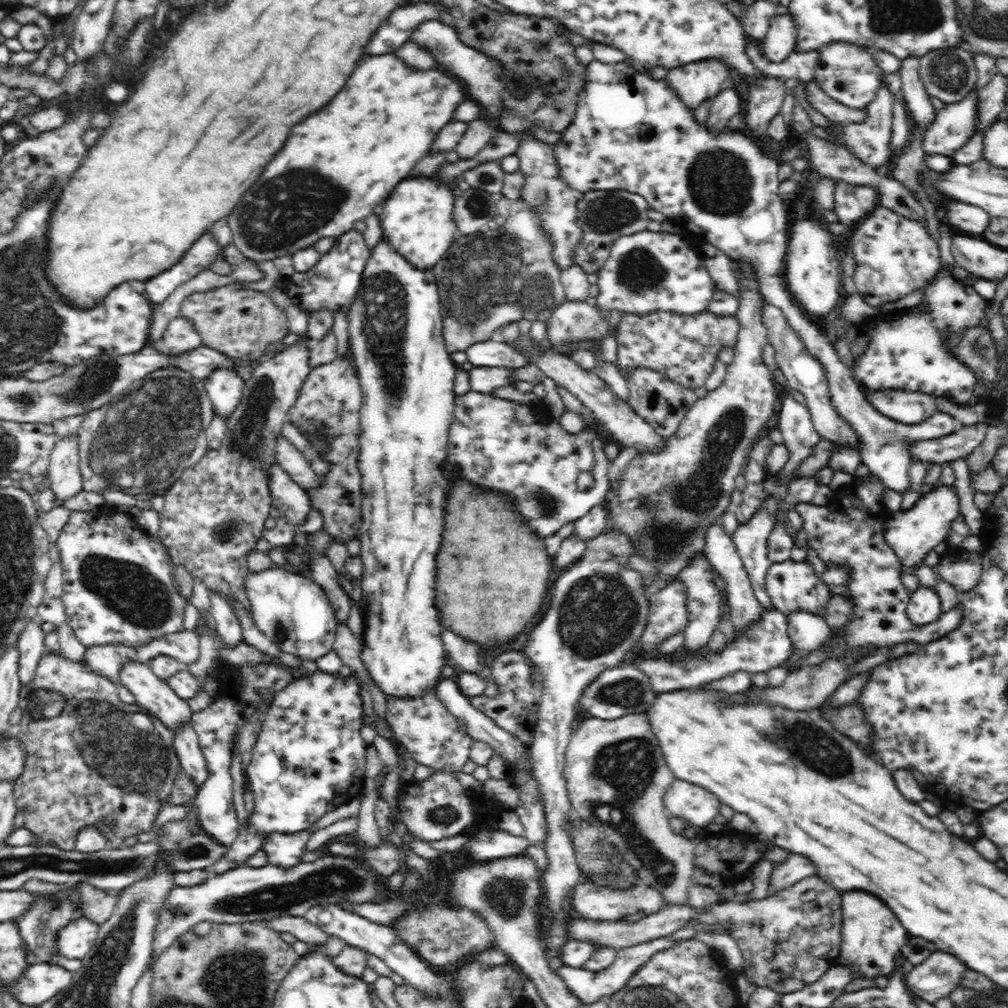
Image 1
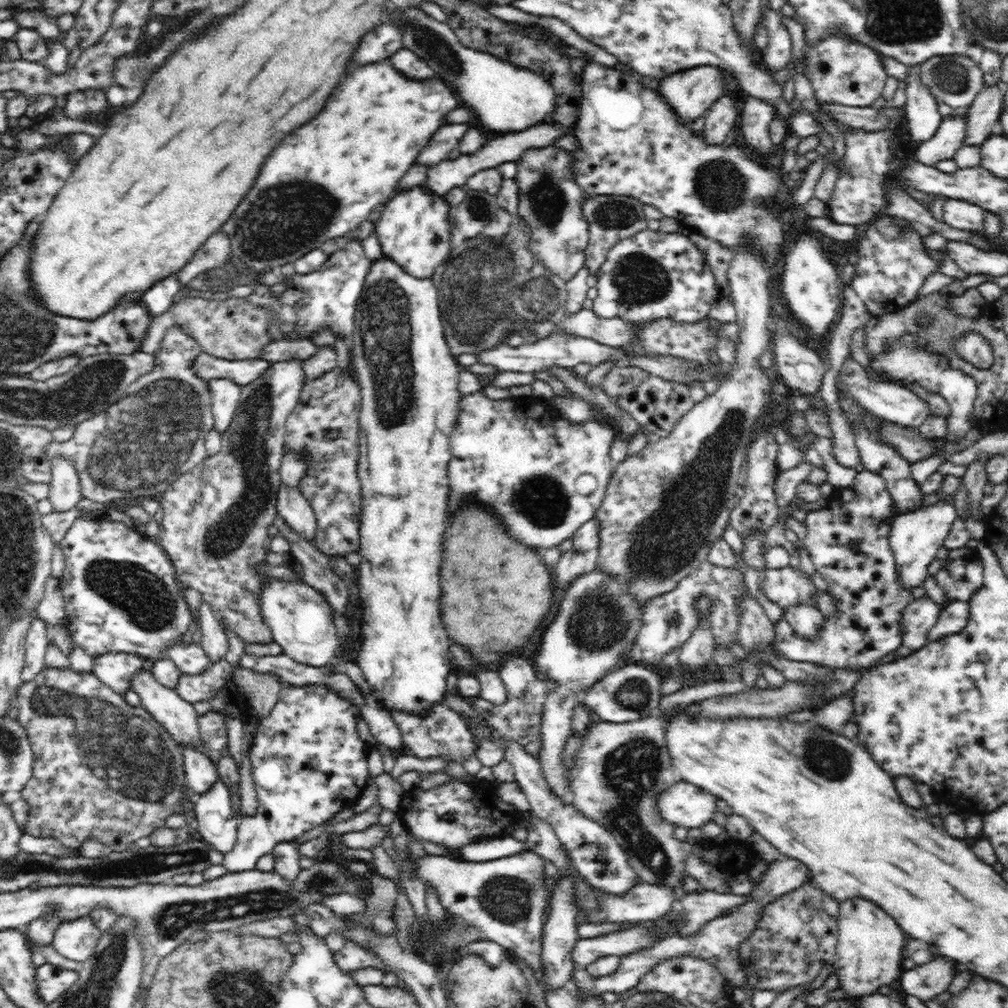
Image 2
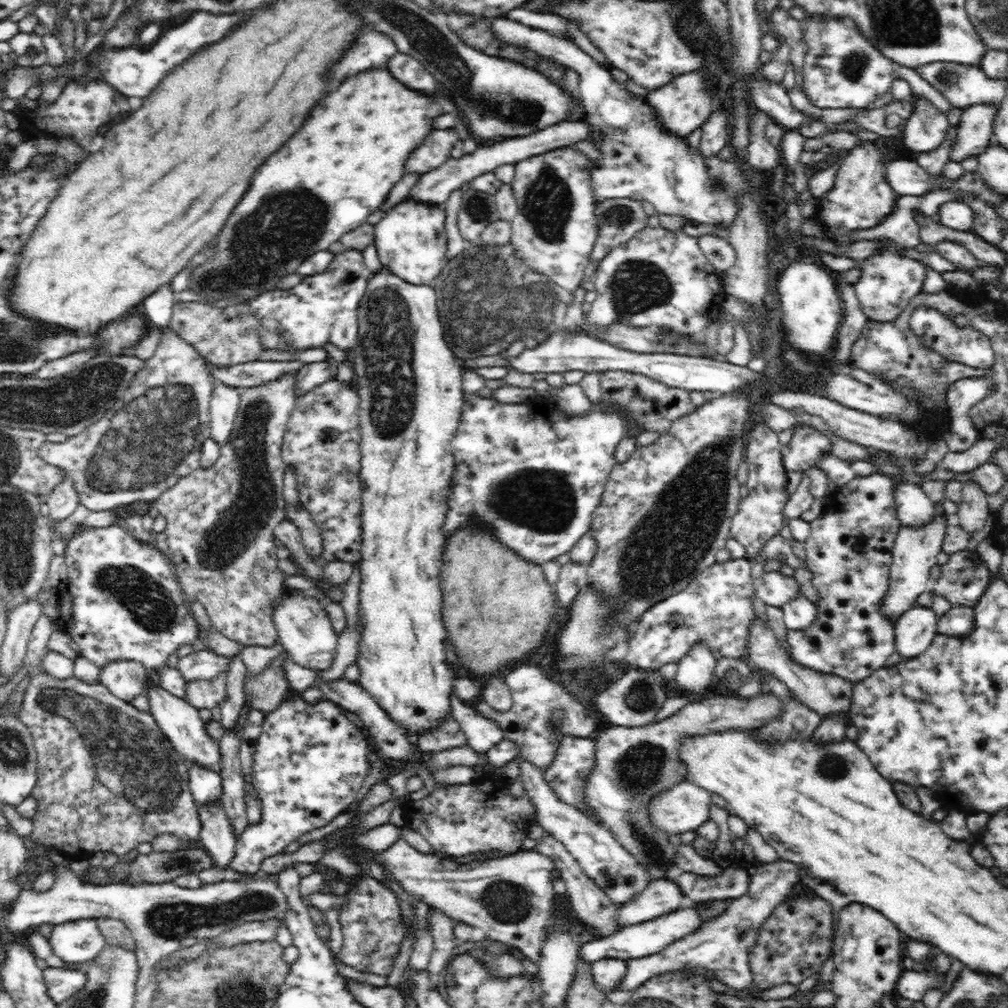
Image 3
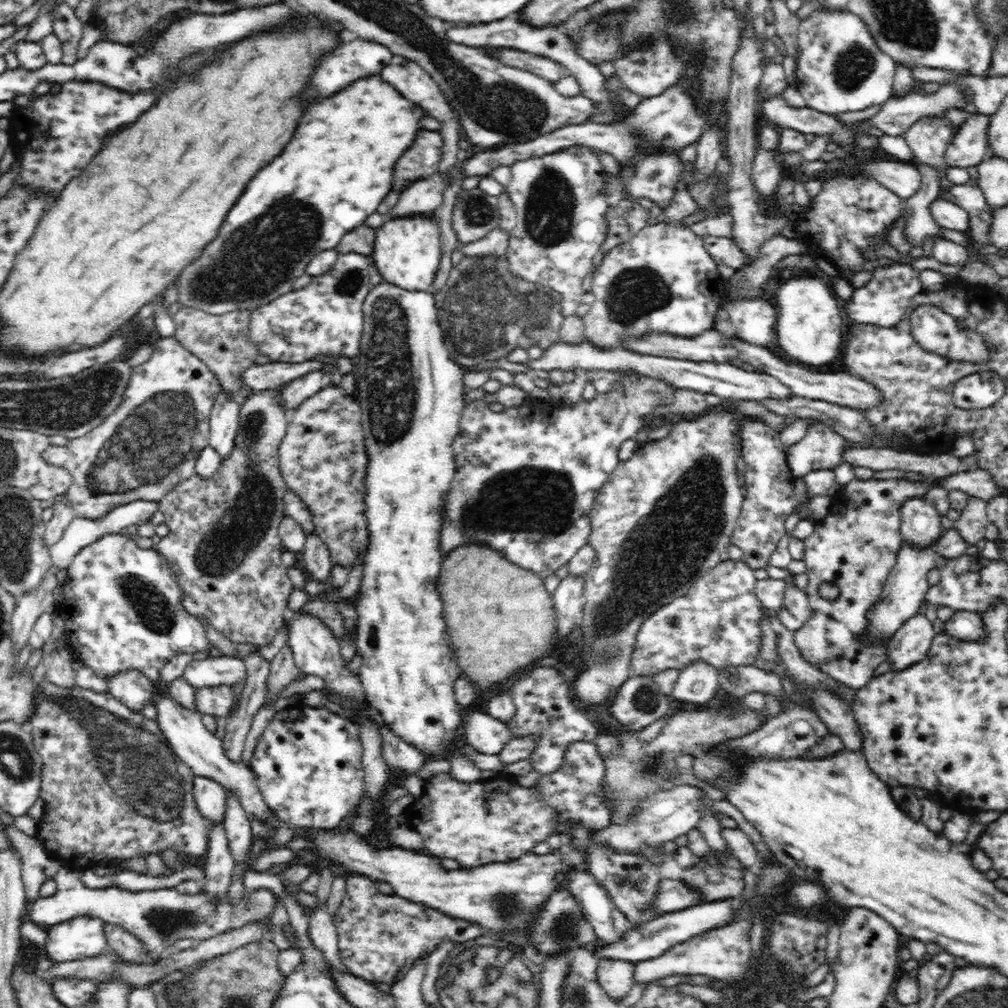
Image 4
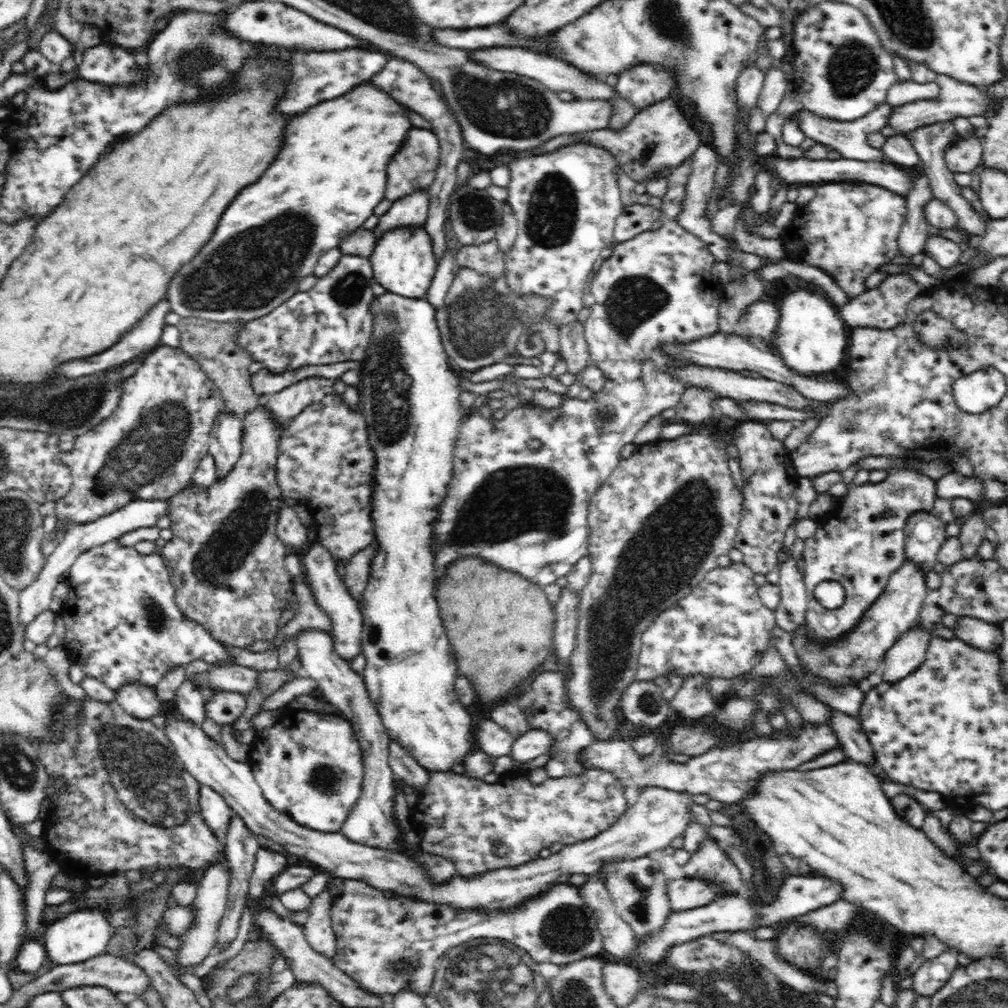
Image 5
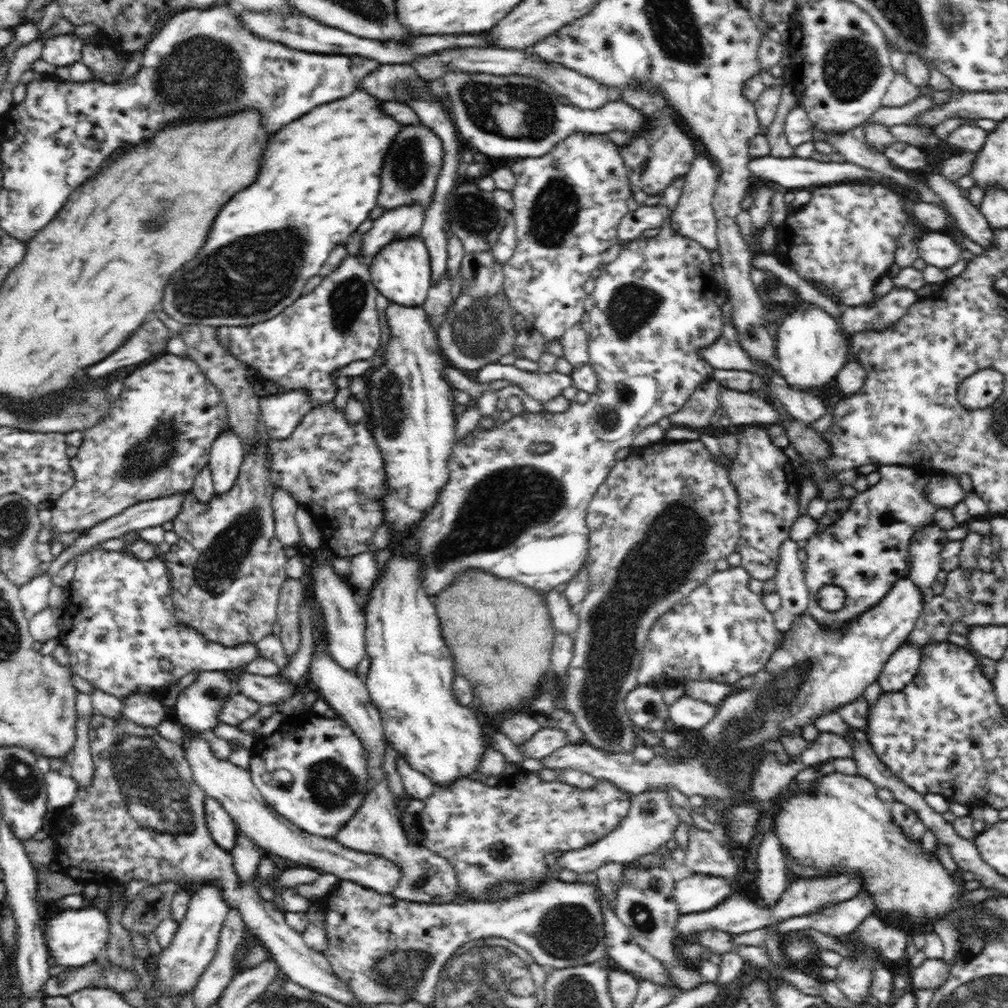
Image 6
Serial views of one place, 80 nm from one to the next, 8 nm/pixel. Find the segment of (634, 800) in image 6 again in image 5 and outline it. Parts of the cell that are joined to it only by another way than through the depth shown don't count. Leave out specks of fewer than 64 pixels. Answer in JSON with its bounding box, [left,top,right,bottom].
[164,712,694,911]

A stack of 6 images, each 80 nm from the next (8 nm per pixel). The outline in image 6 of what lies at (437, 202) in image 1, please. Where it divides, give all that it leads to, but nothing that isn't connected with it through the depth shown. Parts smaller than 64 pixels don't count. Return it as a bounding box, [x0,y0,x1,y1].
[370,235,431,307]

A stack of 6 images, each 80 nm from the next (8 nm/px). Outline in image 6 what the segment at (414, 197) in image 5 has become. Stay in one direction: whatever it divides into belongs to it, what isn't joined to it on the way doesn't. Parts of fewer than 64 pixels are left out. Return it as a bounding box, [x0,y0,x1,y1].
[358,205,425,261]

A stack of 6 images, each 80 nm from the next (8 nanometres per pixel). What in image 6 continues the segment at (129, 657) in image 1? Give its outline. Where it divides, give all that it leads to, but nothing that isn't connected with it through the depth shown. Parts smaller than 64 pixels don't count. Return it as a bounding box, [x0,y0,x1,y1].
[122,693,170,730]

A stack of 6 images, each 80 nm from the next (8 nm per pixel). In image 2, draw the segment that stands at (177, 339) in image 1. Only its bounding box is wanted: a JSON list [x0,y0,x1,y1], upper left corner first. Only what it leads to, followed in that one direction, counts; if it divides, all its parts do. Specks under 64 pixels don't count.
[46,326,210,507]

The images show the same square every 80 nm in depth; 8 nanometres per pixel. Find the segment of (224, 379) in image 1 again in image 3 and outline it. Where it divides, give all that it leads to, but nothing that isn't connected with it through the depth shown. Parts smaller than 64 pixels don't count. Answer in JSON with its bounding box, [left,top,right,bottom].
[209,383,240,447]

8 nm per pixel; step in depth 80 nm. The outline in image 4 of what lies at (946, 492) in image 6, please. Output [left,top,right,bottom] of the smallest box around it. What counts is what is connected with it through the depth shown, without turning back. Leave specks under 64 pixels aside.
[938,468,1000,501]

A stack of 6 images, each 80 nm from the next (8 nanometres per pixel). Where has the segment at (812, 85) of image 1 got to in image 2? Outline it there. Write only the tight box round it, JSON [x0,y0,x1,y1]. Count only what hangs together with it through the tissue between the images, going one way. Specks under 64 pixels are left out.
[818,104,905,132]

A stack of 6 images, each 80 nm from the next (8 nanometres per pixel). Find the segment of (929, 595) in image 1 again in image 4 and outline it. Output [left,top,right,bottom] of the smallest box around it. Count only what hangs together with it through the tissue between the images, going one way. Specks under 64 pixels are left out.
[887,612,936,671]

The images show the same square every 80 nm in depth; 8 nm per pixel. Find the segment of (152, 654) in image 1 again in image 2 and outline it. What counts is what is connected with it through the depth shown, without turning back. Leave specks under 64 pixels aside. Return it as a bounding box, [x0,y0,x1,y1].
[164,642,213,675]

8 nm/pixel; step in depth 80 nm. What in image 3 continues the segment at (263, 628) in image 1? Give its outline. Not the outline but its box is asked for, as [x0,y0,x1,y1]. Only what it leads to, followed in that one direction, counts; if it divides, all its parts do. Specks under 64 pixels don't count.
[272,589,339,673]

